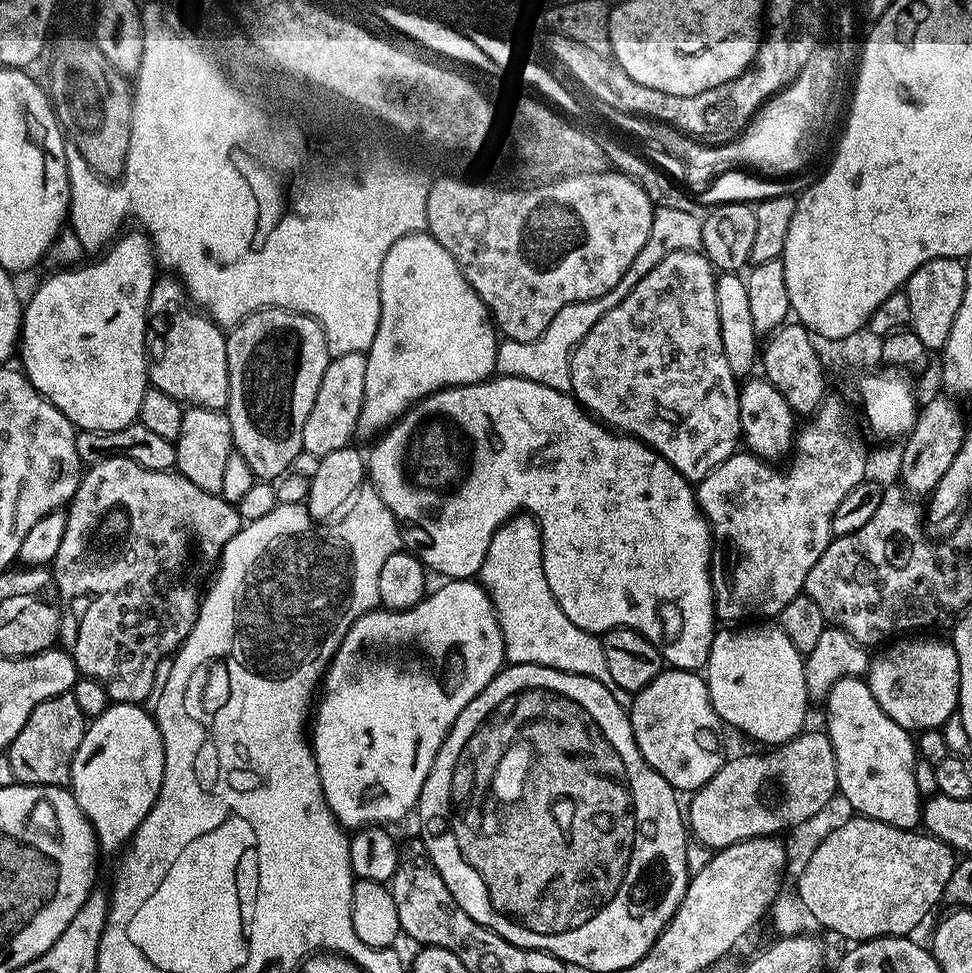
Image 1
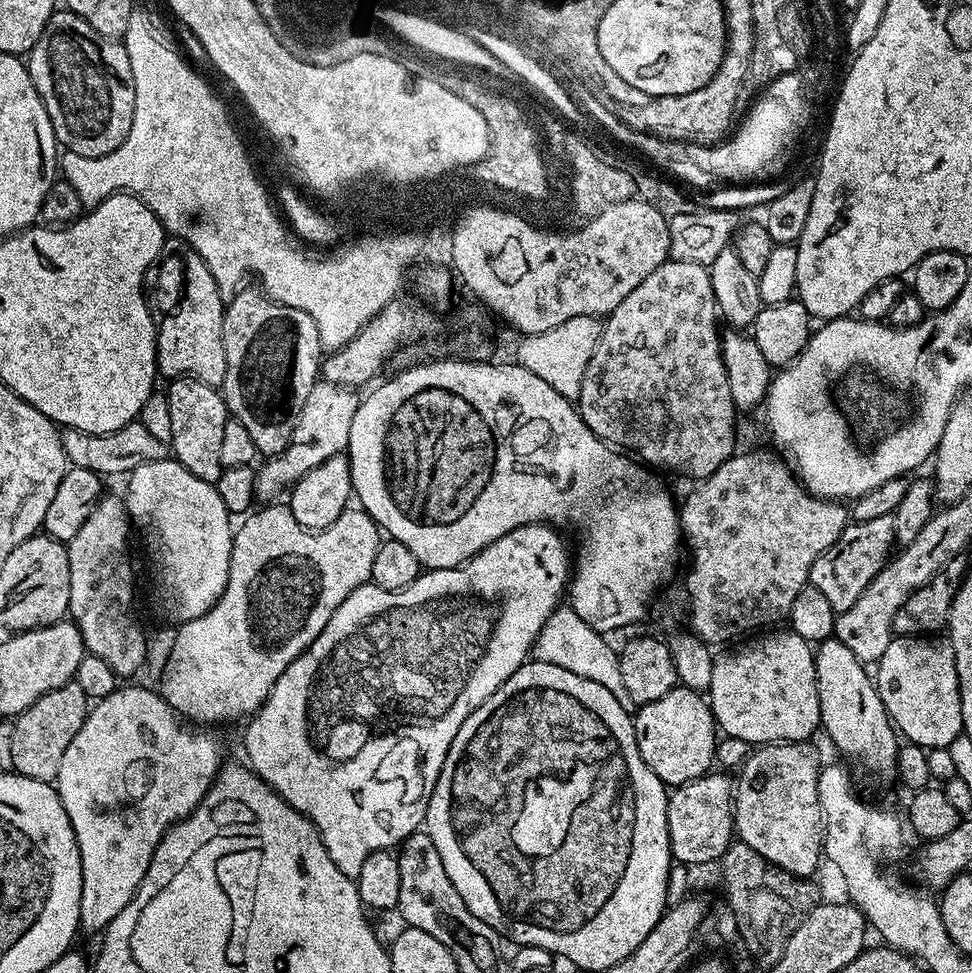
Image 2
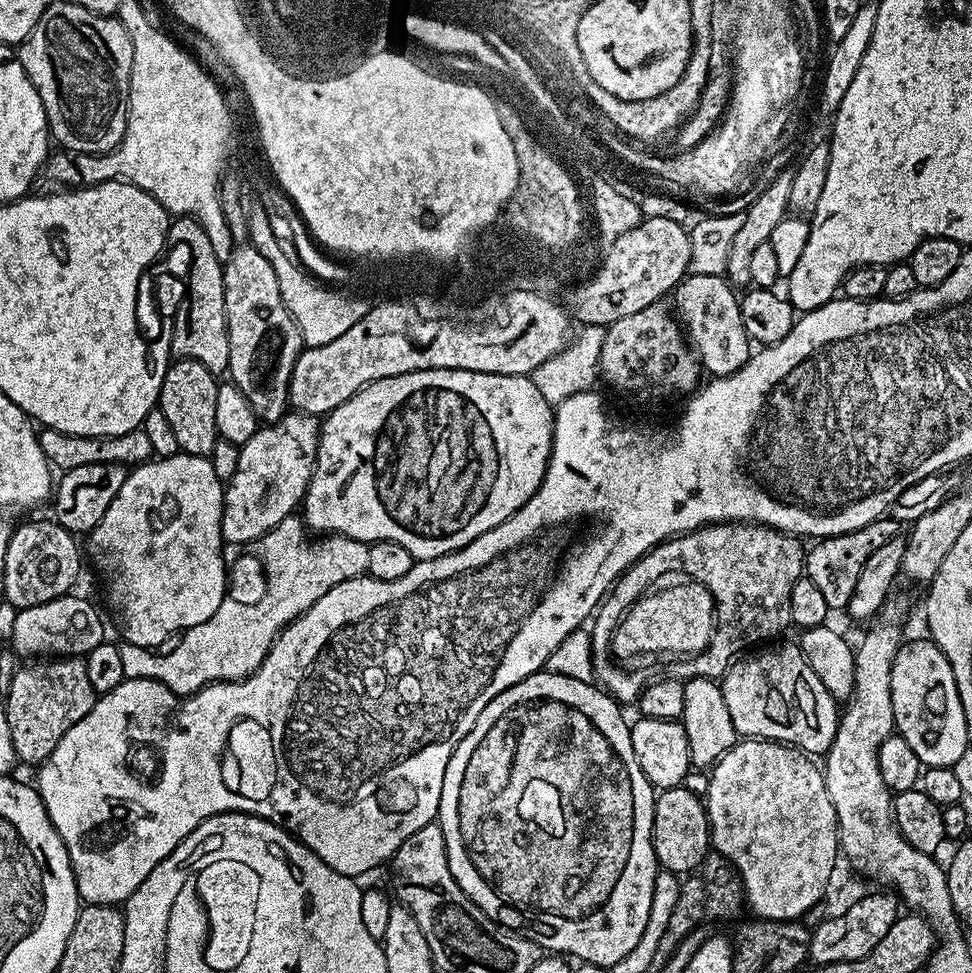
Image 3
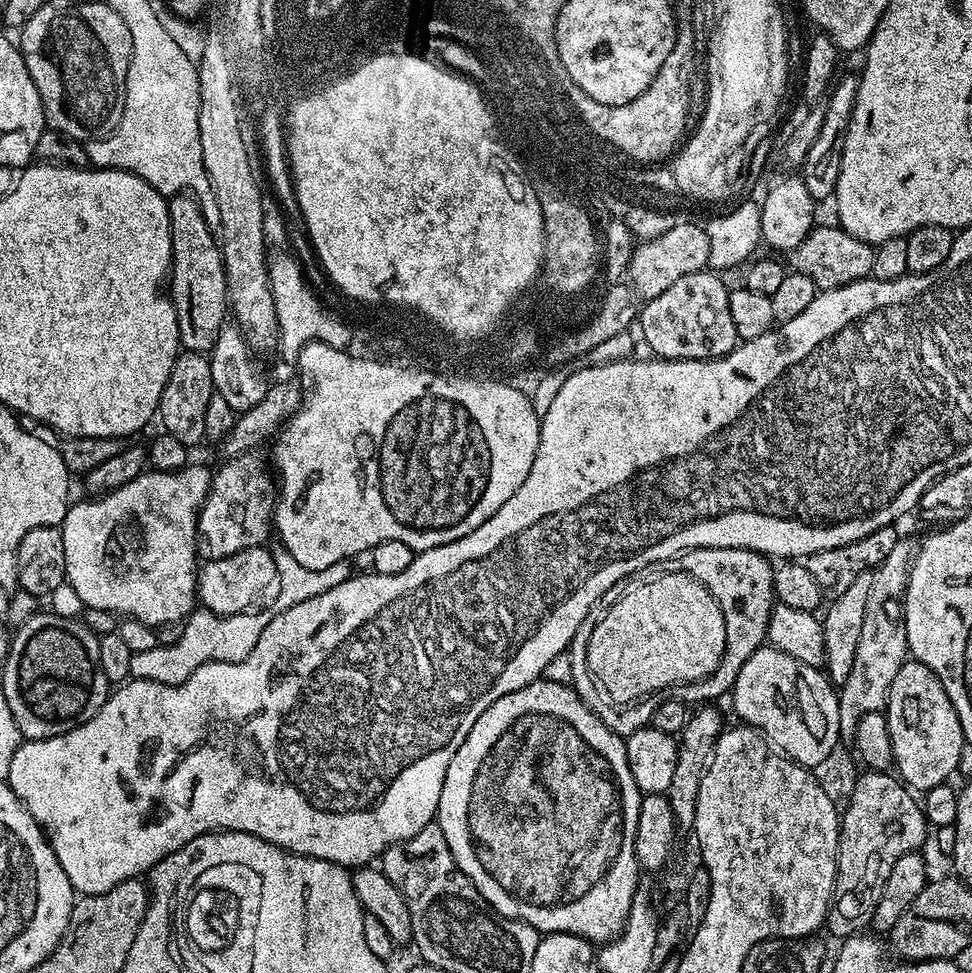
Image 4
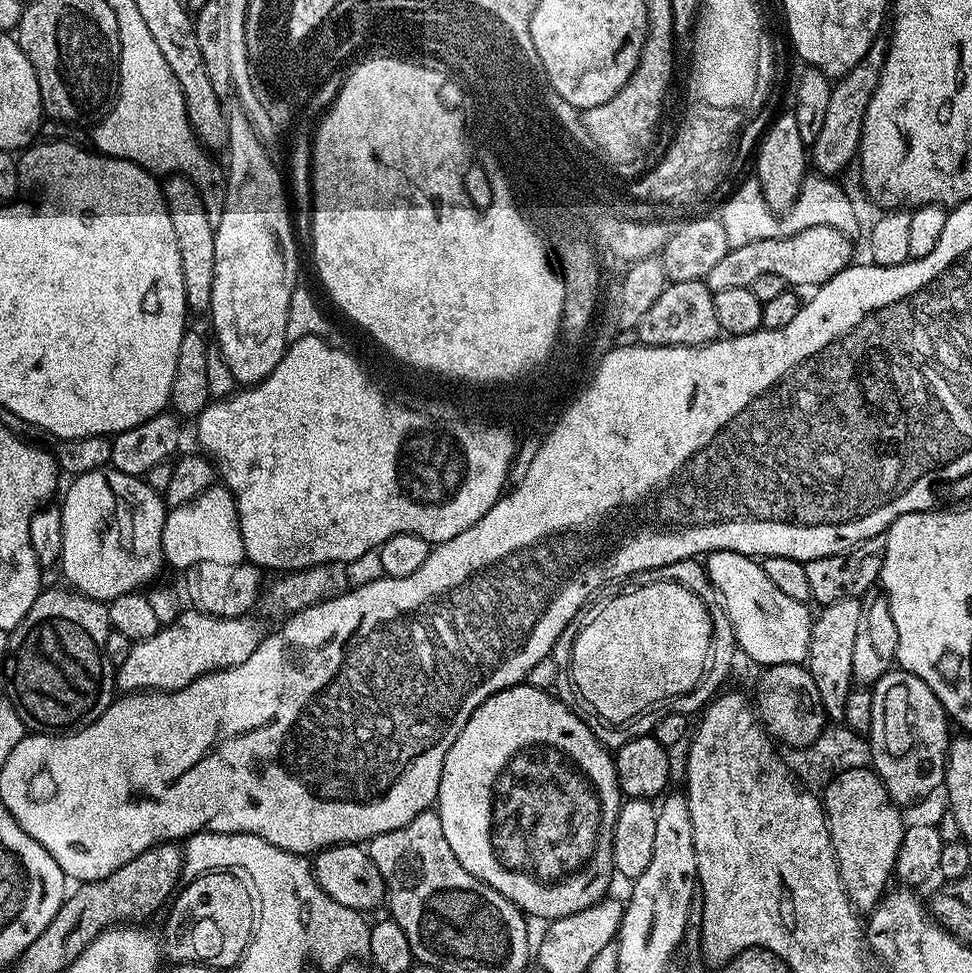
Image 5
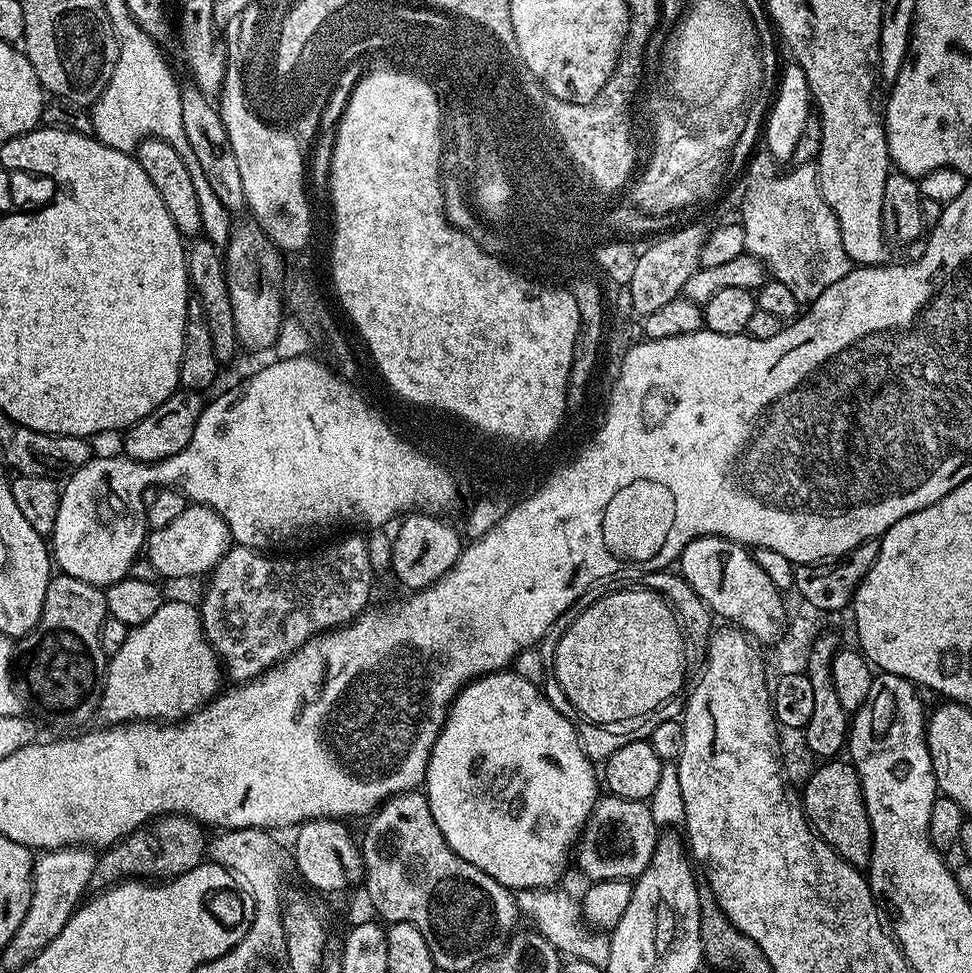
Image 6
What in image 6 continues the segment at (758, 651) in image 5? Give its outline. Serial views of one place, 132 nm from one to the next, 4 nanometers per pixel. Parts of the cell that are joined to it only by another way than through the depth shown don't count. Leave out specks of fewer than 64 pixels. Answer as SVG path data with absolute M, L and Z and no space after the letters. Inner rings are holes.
M696 536L682 550L678 571L690 582L698 598L702 598L709 613L720 615L724 619L721 621L741 628L753 641L772 646L783 635L785 618L781 589L766 578L745 545L721 536Z

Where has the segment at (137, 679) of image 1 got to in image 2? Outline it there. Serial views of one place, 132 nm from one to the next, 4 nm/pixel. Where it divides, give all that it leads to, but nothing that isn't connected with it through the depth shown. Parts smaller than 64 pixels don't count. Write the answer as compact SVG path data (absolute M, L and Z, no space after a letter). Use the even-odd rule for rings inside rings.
M101 495L100 501L94 506L94 510L90 514L90 518L86 518L86 522L82 522L82 530L78 530L78 534L74 534L74 538L67 541L66 547L68 557L70 558L70 602L68 603L68 616L73 624L76 624L81 632L84 650L87 655L102 658L102 662L107 662L110 670L116 672L117 677L132 676L137 671L143 669L144 659L146 658L146 650L148 649L149 637L144 636L144 628L138 621L132 617L132 599L136 596L136 576L132 573L132 556L128 553L128 528L130 529L130 521L128 518L128 505L123 499L120 500L116 496Z

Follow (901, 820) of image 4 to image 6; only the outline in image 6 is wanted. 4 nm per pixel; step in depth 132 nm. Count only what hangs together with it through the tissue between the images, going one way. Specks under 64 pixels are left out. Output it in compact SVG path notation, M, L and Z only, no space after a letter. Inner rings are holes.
M828 758L821 764L813 767L808 781L802 785L804 814L812 825L812 831L845 862L854 868L867 869L872 857L872 827L856 768L844 758Z

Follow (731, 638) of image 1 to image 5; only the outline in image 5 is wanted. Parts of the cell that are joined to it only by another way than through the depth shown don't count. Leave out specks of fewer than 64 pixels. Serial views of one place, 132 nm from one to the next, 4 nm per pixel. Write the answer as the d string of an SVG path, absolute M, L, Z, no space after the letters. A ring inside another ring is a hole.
M774 664L769 665L760 680L760 698L756 701L758 714L763 722L765 729L773 739L782 740L790 746L798 746L797 748L807 748L814 745L826 730L828 719L822 706L818 688L814 684L808 669L801 664Z

